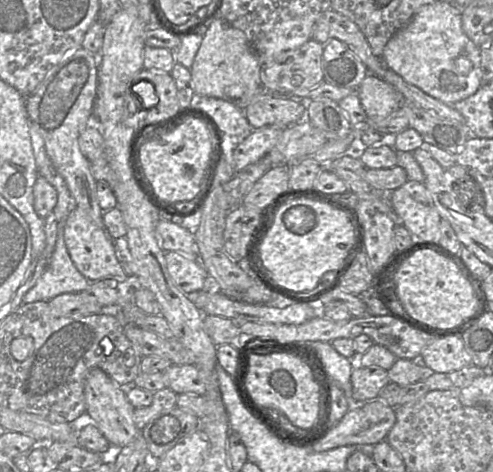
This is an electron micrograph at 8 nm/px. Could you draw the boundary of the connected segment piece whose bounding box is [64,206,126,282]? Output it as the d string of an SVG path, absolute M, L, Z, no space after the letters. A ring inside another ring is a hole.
M79 206L74 208L66 220L64 241L74 265L89 282L96 282L110 276L126 275L117 259L114 240L105 228L99 227L89 213Z

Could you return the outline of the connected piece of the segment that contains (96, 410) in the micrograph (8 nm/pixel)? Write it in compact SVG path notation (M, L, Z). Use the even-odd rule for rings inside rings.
M99 368L92 369L85 381L85 413L111 446L123 448L135 441L137 429L133 413L135 407L126 397L125 387L119 385Z

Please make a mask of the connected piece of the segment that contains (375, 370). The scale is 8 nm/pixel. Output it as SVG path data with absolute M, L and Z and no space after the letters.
M378 366L357 367L351 374L353 402L367 402L379 398L379 392L390 383L388 370Z

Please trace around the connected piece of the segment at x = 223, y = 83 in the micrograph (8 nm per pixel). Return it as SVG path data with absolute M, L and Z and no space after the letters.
M215 18L197 34L202 34L203 38L190 68L193 91L201 96L224 100L253 97L262 85L262 67L247 35L223 18Z

